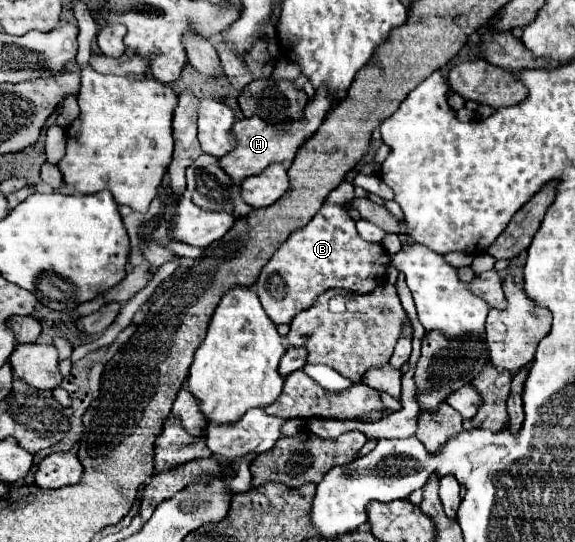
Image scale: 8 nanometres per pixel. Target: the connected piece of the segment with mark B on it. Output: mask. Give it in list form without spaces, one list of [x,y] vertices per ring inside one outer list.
[[[342,182],[328,194],[324,206],[316,212],[308,226],[282,242],[262,268],[254,290],[268,318],[276,326],[290,324],[298,312],[310,308],[326,290],[338,288],[352,294],[370,294],[374,288],[384,284],[390,266],[390,254],[382,246],[374,246],[358,236],[356,222],[348,214],[352,200],[350,196],[354,196],[354,186],[350,182]]]

